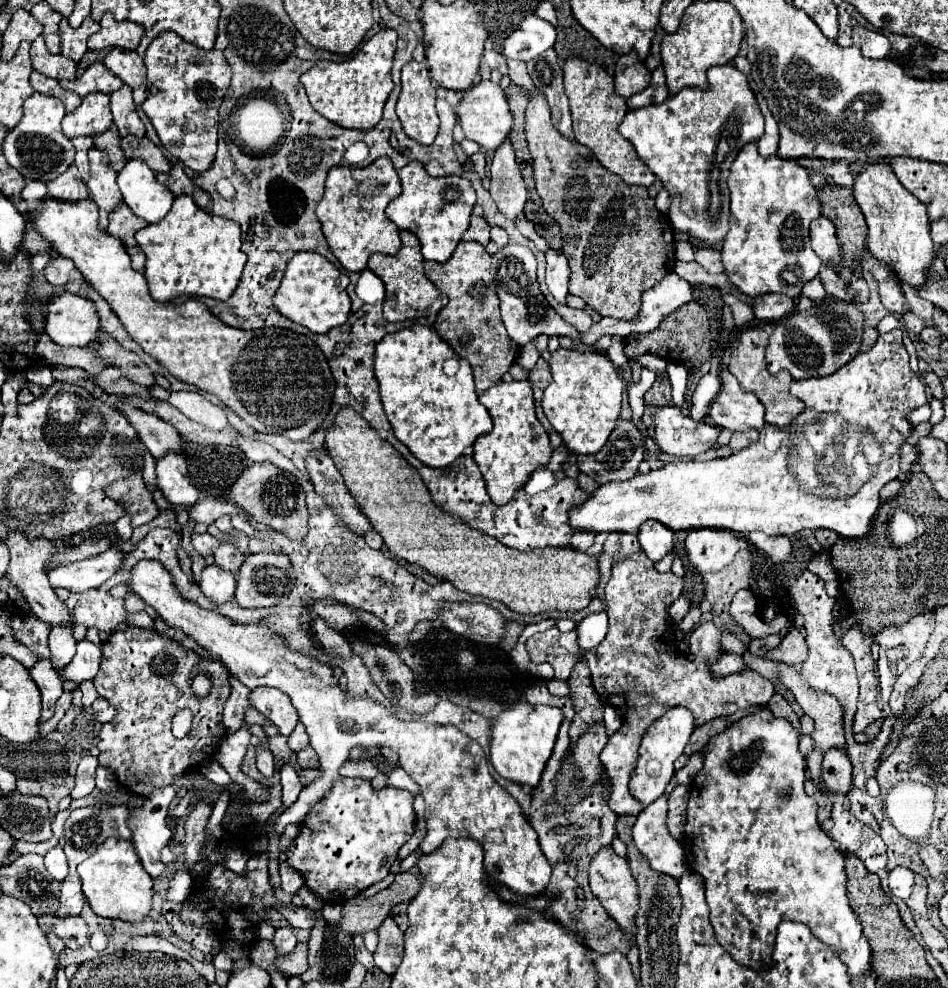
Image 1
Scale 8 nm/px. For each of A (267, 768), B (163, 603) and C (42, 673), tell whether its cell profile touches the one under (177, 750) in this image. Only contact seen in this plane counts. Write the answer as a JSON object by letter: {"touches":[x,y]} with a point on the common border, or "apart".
{"A":"apart","B":{"touches":[224,666]},"C":"apart"}

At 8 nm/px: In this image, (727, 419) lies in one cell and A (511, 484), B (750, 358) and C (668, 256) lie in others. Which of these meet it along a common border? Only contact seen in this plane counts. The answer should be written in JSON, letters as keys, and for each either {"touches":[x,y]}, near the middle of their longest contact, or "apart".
{"A":"apart","B":{"touches":[749,391]},"C":"apart"}

